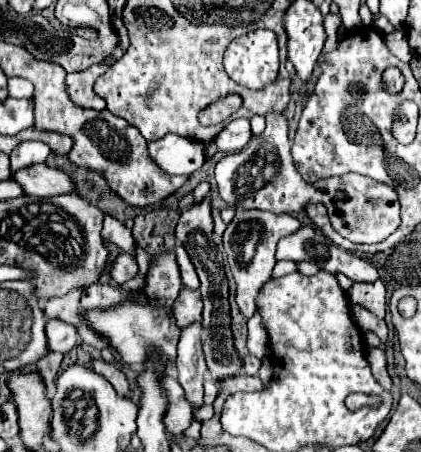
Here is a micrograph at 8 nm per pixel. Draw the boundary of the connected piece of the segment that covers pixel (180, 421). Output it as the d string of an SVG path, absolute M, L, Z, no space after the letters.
M161 376L161 388L167 394L167 412L163 416L163 424L169 434L177 436L191 424L191 404L185 400L185 392L181 384L171 376Z

